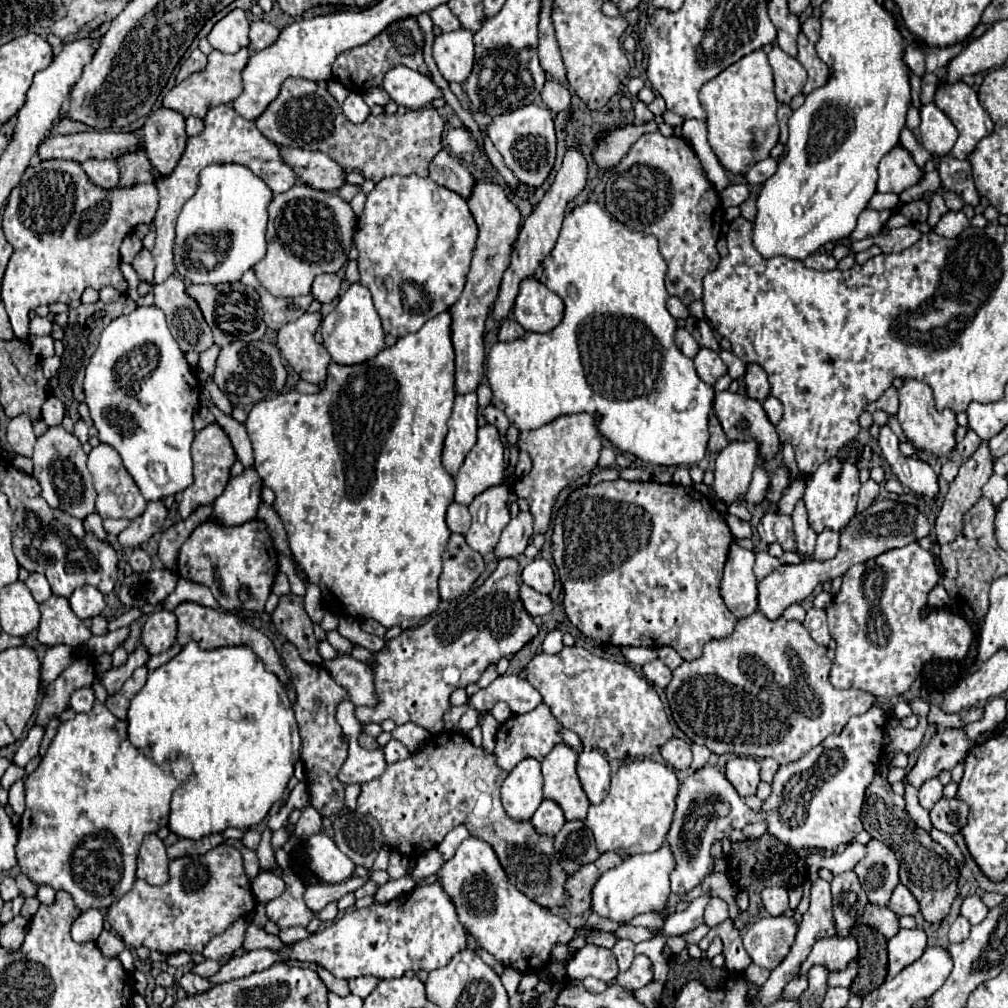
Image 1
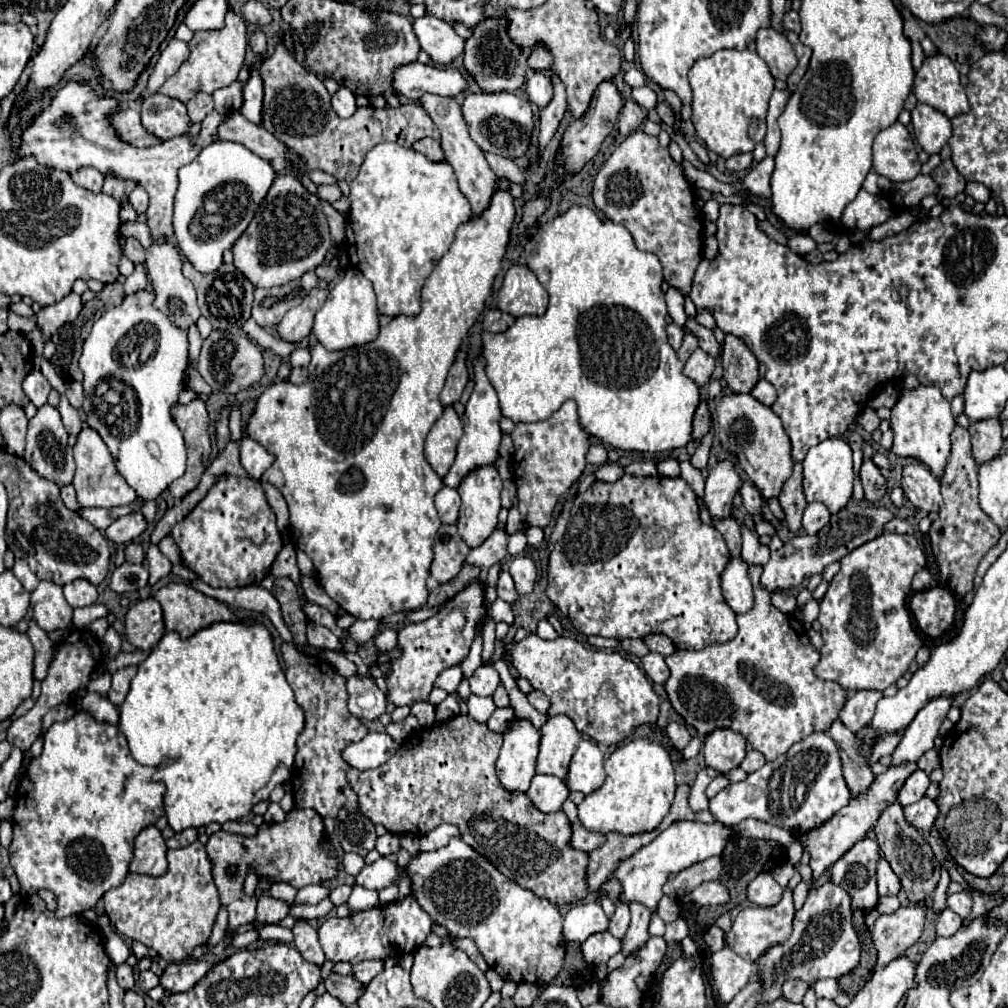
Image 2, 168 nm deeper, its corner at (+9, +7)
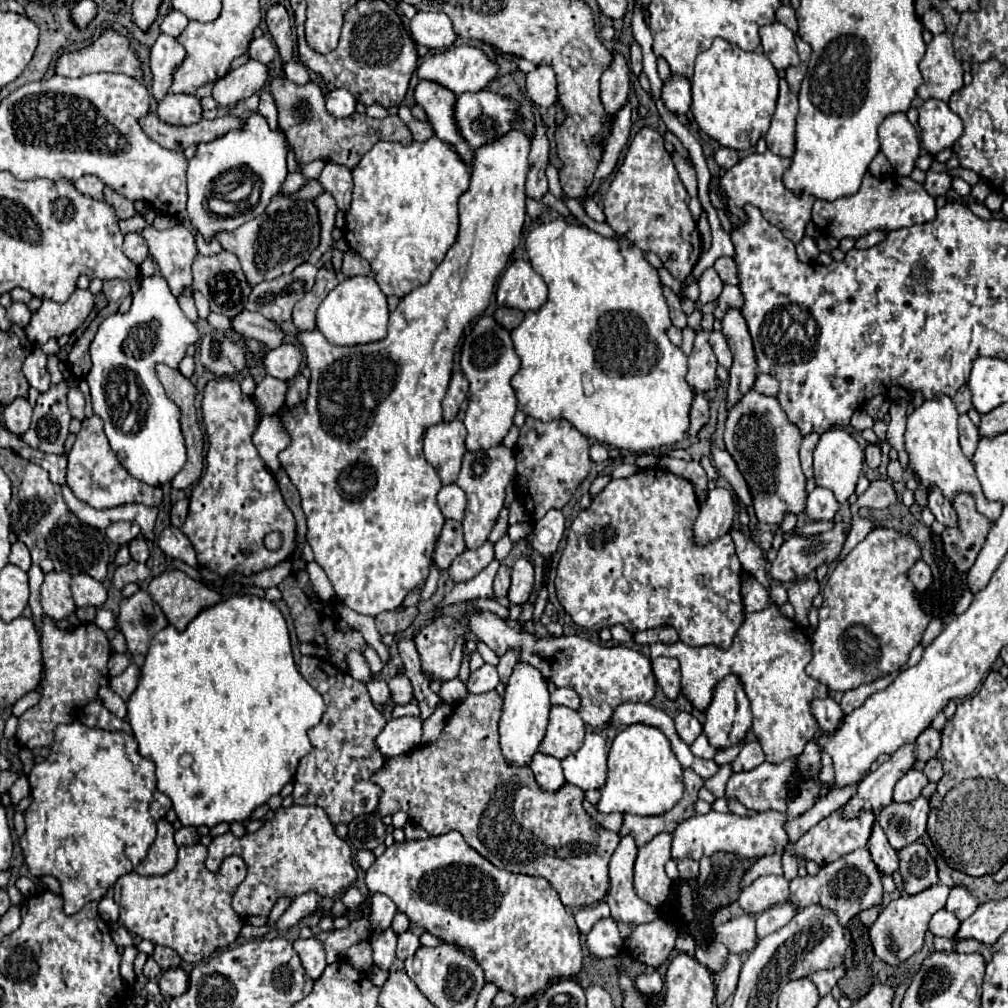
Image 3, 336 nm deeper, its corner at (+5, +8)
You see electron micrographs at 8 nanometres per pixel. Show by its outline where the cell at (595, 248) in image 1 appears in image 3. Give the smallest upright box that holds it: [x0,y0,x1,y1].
[511,220,695,452]

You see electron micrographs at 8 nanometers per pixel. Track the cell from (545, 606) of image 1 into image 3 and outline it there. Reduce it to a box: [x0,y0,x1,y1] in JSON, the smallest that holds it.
[493,564,511,598]

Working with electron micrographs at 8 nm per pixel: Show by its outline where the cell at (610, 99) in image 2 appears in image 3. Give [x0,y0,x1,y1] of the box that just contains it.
[601,54,629,122]

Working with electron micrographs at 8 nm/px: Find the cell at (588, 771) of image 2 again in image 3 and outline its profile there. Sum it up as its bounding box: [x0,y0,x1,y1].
[561,730,607,790]

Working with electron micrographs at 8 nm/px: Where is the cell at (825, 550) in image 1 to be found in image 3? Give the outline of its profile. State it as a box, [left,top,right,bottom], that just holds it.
[805,488,839,520]

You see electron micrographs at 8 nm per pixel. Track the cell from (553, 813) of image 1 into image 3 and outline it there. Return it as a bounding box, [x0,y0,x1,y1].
[531,752,565,792]

